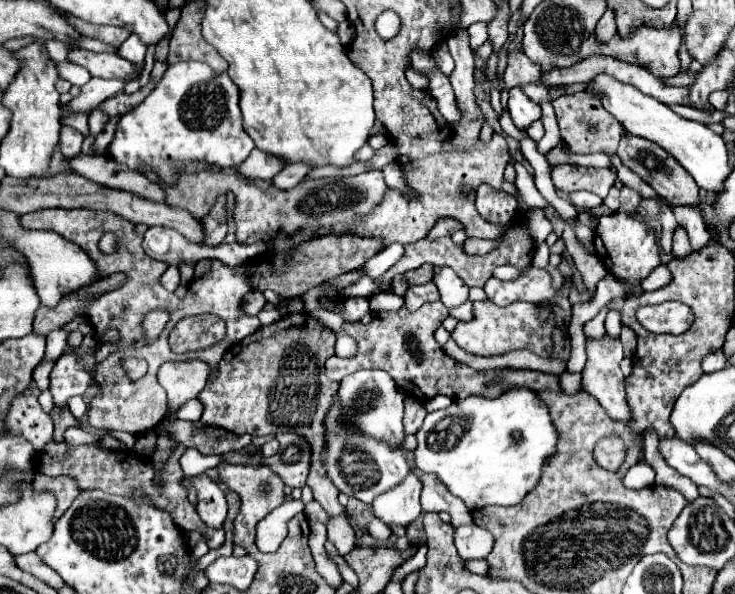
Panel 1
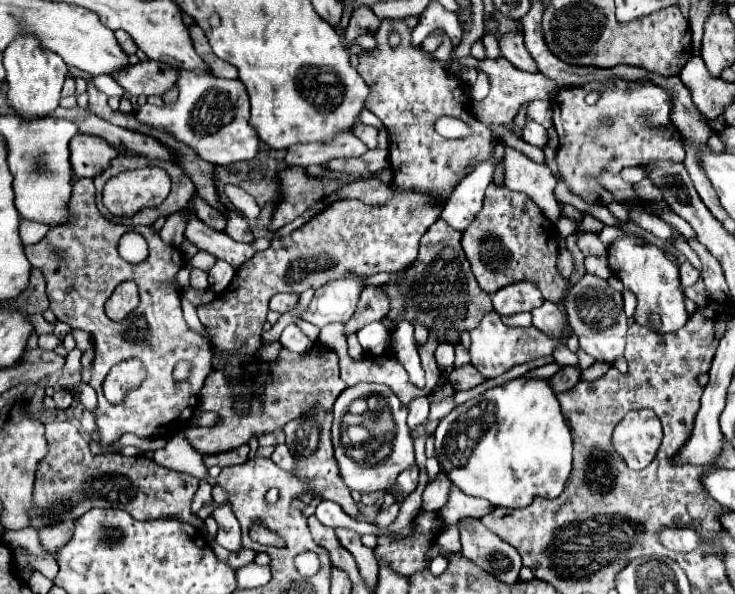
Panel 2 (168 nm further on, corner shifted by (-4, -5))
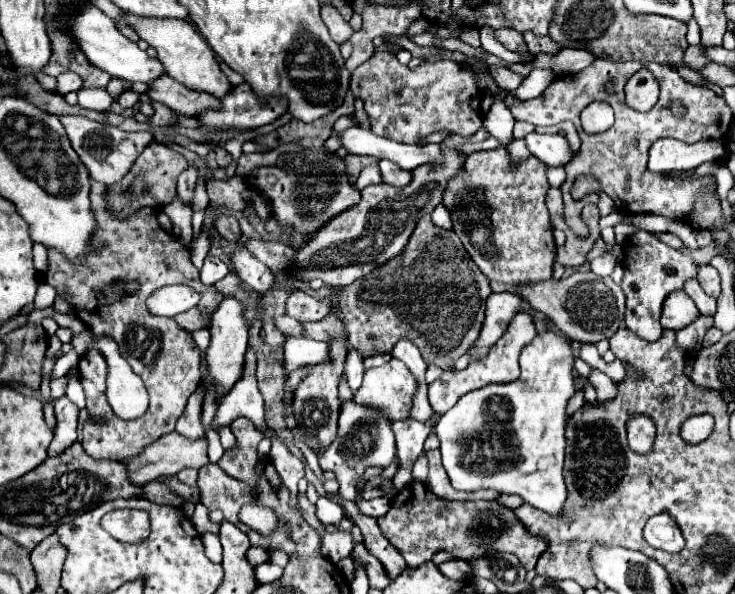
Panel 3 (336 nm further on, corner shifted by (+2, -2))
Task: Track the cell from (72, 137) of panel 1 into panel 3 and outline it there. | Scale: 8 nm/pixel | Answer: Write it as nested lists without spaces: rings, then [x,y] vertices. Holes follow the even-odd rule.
[[[60,116],[60,122],[66,128],[72,148],[78,152],[80,160],[86,164],[90,178],[104,182],[104,184],[120,182],[124,174],[130,170],[130,166],[134,164],[134,158],[144,150],[144,146],[148,146],[148,142],[154,140],[154,132],[150,130],[130,134],[110,124],[102,124],[102,122],[80,118],[80,116]]]

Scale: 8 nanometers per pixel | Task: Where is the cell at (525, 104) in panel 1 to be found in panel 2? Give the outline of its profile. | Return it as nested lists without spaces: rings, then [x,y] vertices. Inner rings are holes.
[[[526,115],[526,125],[524,125],[524,131],[522,131],[522,137],[524,137],[526,143],[536,145],[536,147],[544,147],[546,139],[548,139],[546,129],[540,123],[536,123],[534,119],[530,119],[528,115]]]

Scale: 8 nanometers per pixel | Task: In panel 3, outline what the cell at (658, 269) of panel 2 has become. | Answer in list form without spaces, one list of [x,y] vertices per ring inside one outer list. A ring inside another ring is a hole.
[[[674,292],[666,298],[662,308],[662,326],[666,330],[682,330],[692,324],[700,316],[700,310],[692,302],[692,298],[684,292]]]

